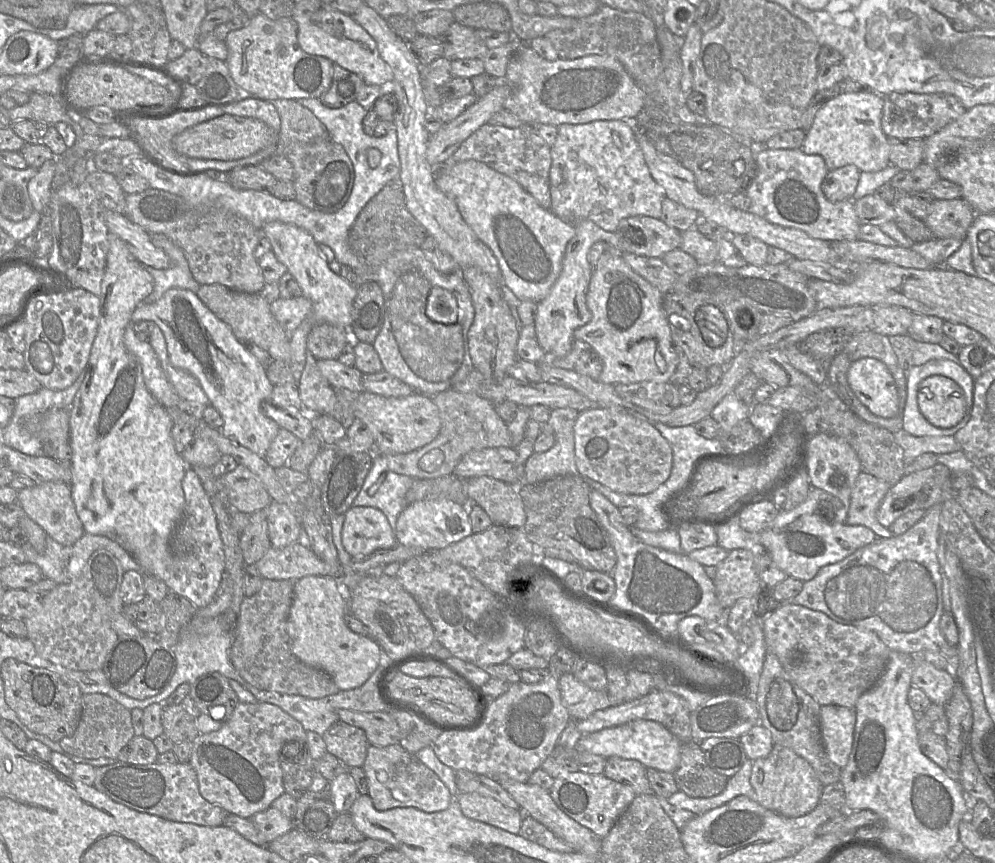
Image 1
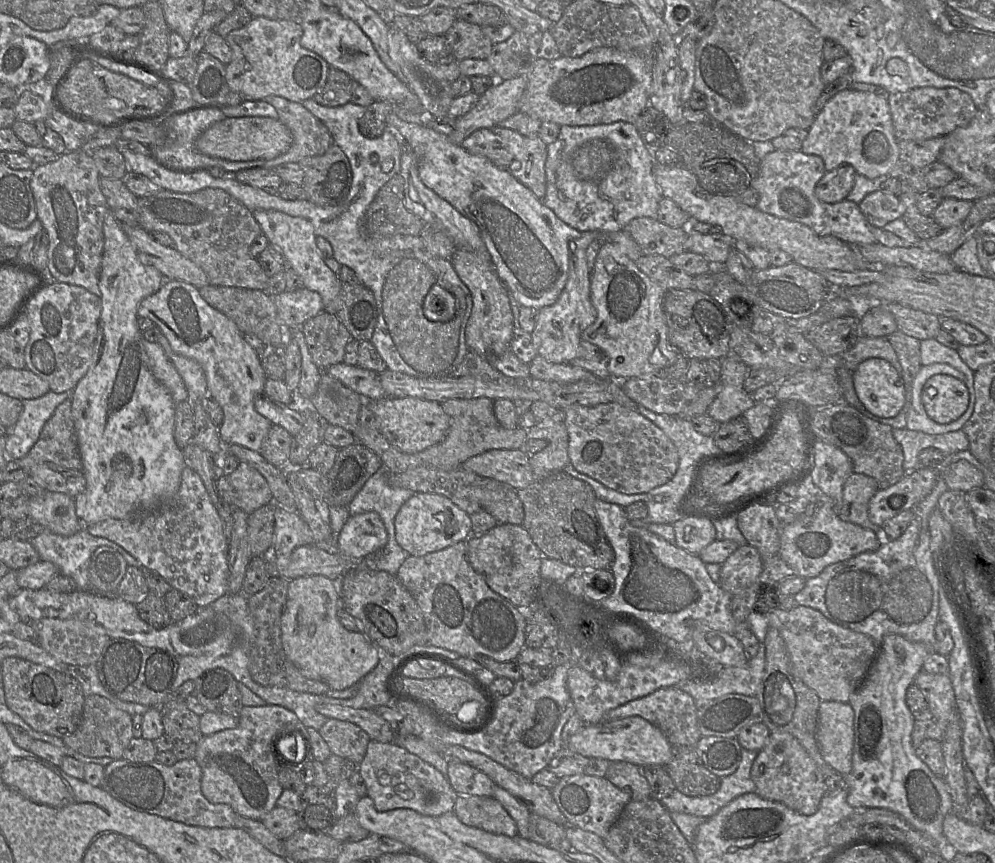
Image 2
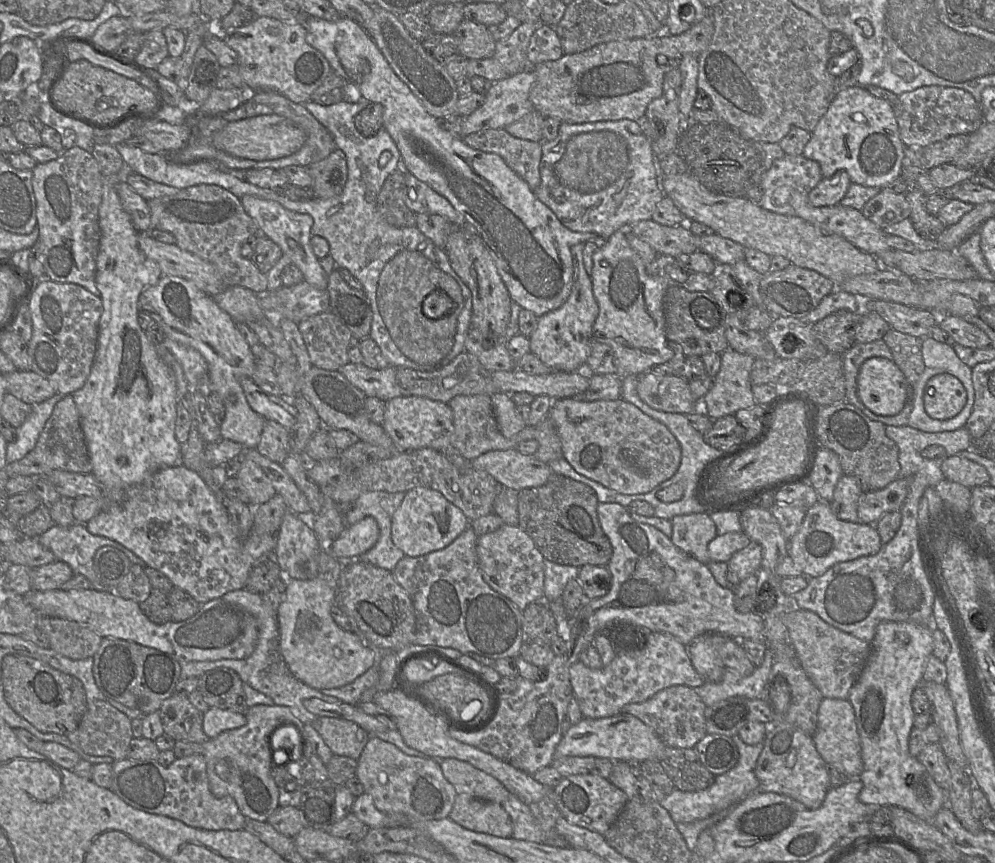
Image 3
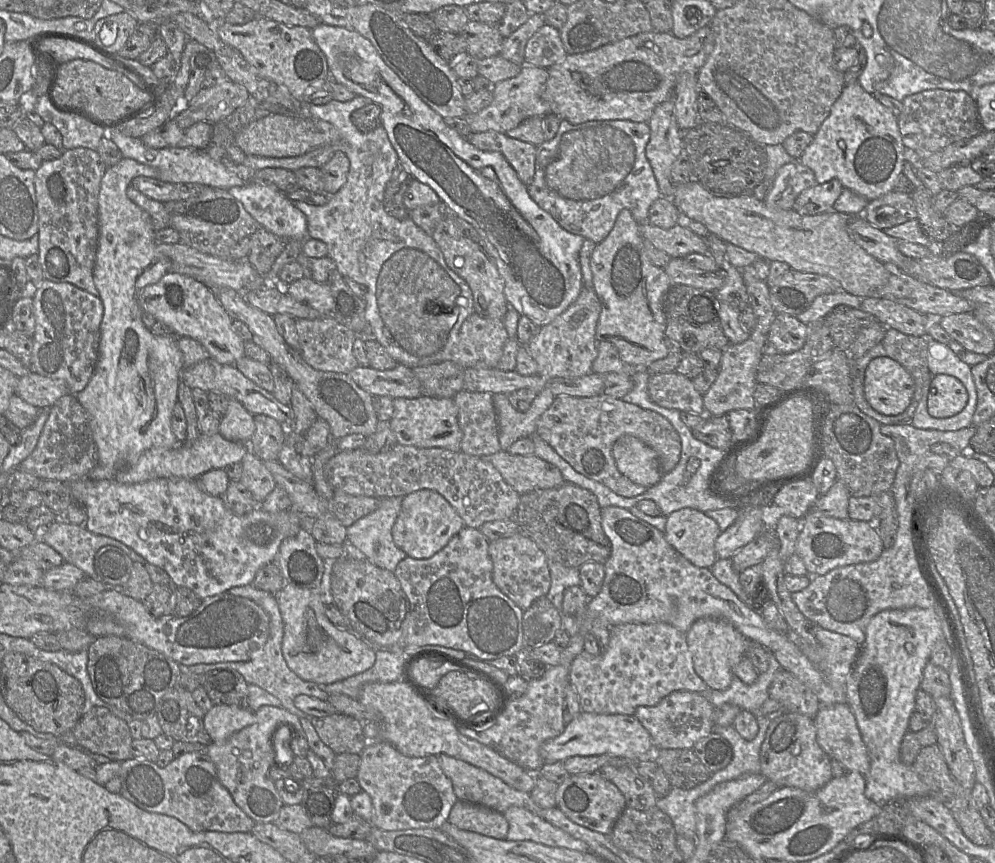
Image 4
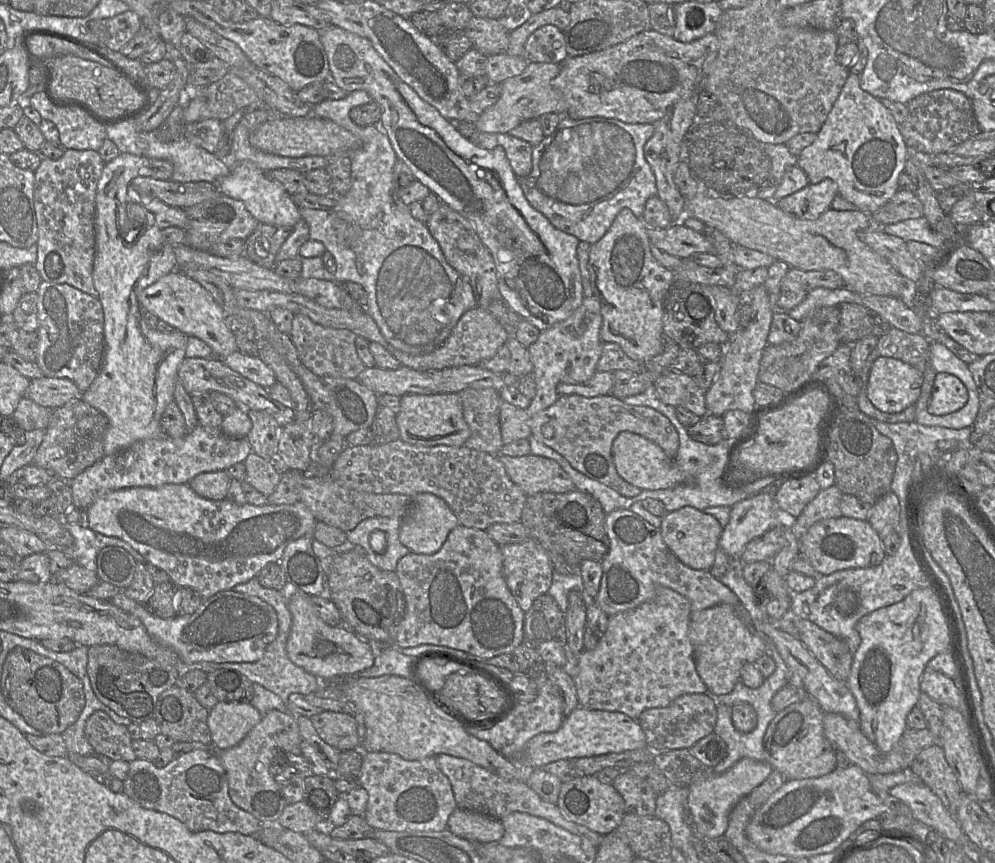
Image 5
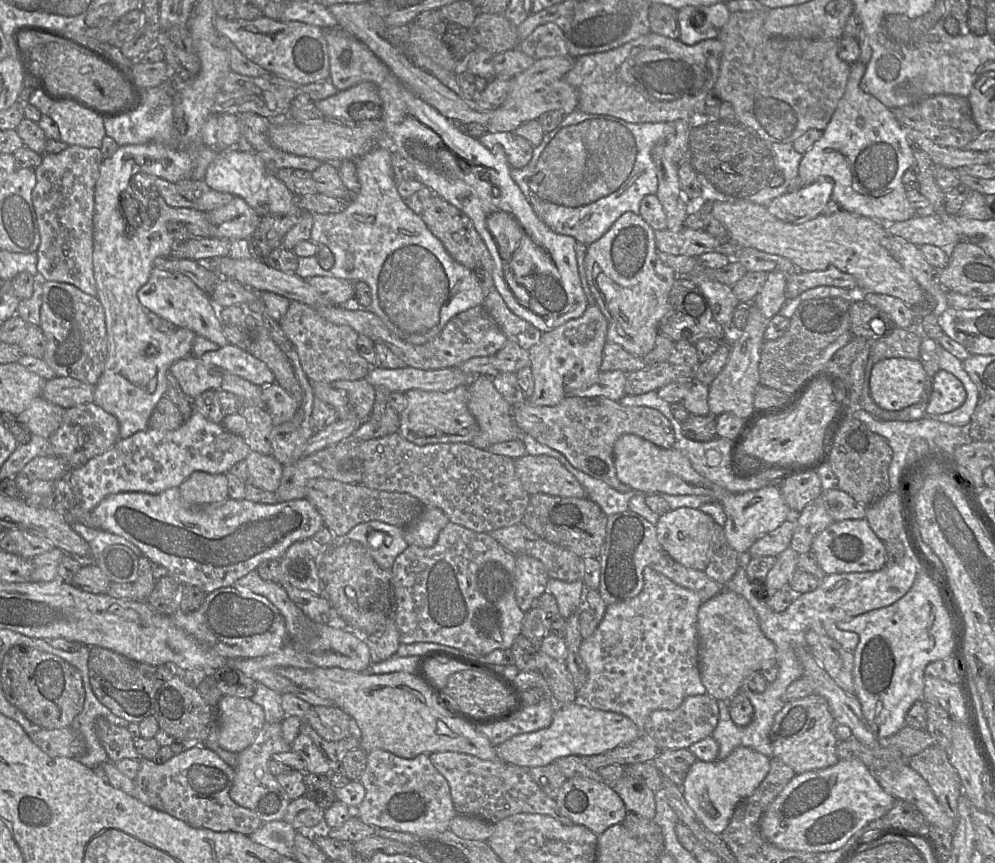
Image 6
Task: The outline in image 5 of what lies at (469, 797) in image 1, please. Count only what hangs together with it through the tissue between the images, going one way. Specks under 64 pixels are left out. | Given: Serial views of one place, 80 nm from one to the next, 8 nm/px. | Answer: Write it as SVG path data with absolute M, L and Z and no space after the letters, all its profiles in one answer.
M459 807L449 816L447 829L475 843L499 841L505 831L501 819Z

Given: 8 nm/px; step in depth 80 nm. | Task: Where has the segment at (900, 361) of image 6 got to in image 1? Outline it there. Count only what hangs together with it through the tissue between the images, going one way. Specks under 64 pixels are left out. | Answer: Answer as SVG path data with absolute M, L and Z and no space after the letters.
M876 358L851 363L848 383L855 396L874 415L893 418L898 414L899 395L888 367Z

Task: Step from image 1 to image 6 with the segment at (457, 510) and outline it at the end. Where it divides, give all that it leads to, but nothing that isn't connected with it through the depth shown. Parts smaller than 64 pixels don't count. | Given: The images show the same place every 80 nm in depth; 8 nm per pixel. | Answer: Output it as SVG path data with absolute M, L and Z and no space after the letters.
M425 506L421 515L404 528L403 537L408 545L432 547L440 531L449 523L446 514L437 507Z

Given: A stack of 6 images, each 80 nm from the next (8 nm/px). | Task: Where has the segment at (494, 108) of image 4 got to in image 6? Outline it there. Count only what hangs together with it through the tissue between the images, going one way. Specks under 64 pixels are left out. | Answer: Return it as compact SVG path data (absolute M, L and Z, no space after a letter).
M569 55L562 57L542 58L521 74L511 79L510 90L505 101L494 109L493 116L485 124L488 132L514 131L524 122L536 120L543 113L559 110L565 115L573 112L578 106L577 90L565 81L565 75L574 67L576 58Z

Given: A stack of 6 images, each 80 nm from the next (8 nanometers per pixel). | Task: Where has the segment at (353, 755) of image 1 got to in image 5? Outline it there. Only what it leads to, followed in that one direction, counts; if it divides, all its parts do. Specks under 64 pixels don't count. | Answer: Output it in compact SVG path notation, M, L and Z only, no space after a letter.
M323 710L309 717L319 737L339 751L360 749L357 722L354 716Z

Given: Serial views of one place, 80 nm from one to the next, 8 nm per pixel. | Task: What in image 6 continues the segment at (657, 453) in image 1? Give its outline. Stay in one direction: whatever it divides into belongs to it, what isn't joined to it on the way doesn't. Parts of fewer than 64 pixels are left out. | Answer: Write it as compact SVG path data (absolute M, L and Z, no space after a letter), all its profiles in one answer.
M566 395L555 406L536 406L526 401L512 405L513 419L522 434L528 434L541 444L562 453L569 463L589 476L605 482L619 492L629 492L632 488L621 482L614 465L614 444L623 434L637 435L663 449L672 449L675 444L674 430L670 421L658 410L645 406L623 406L619 401L606 397L579 397Z

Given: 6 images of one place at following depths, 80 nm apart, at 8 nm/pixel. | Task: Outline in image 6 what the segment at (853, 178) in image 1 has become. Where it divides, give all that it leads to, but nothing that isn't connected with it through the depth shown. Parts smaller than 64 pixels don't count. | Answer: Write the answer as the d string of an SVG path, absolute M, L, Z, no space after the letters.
M820 178L810 185L774 198L767 209L783 222L795 225L805 223L822 214L831 200L833 186L832 178Z

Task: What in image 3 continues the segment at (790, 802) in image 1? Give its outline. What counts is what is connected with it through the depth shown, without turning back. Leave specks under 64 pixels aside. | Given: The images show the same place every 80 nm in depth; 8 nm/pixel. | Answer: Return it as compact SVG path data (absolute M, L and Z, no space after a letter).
M787 722L768 725L755 768L760 790L788 796L809 810L818 809L830 789L828 765L818 753L813 737Z

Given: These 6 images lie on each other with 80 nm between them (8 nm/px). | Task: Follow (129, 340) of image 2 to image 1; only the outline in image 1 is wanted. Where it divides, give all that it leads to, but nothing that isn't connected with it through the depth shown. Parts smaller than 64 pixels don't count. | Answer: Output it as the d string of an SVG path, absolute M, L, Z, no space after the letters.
M108 232L109 249L101 283L100 319L93 341L85 378L70 407L70 446L72 457L71 492L77 515L86 533L115 534L140 564L144 573L153 573L154 564L170 552L171 537L180 524L185 508L182 479L188 468L175 449L171 429L173 420L168 410L148 391L139 360L124 345L123 337L135 308L154 289L147 268L129 251L118 236Z

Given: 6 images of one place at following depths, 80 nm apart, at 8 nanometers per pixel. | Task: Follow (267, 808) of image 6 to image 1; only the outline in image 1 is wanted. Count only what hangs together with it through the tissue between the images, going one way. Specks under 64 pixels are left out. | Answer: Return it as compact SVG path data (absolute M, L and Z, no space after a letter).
M239 701L230 718L218 730L199 733L192 742L189 764L196 772L200 794L227 813L244 818L251 818L255 813L266 810L285 792L280 754L283 745L288 741L297 741L301 745L300 760L293 762L298 765L298 769L314 770L314 761L309 756L307 746L307 731L300 722L274 704Z

